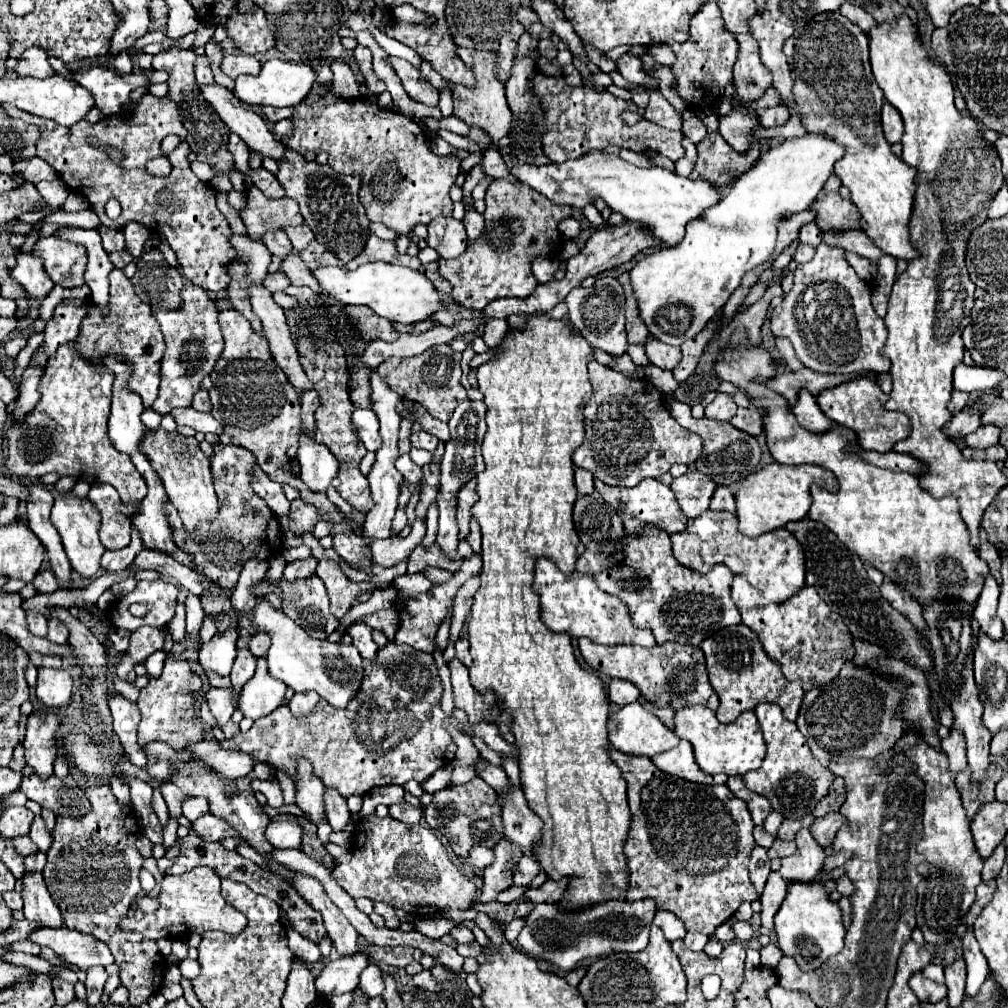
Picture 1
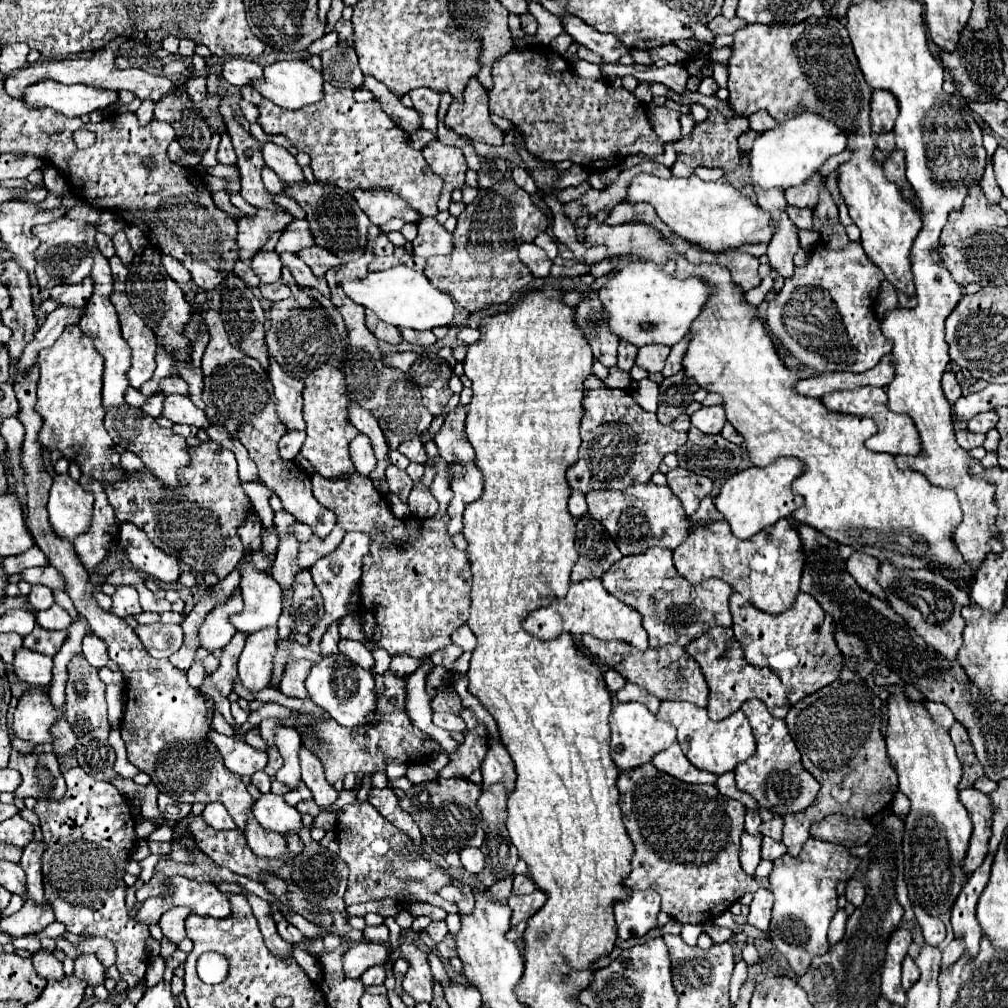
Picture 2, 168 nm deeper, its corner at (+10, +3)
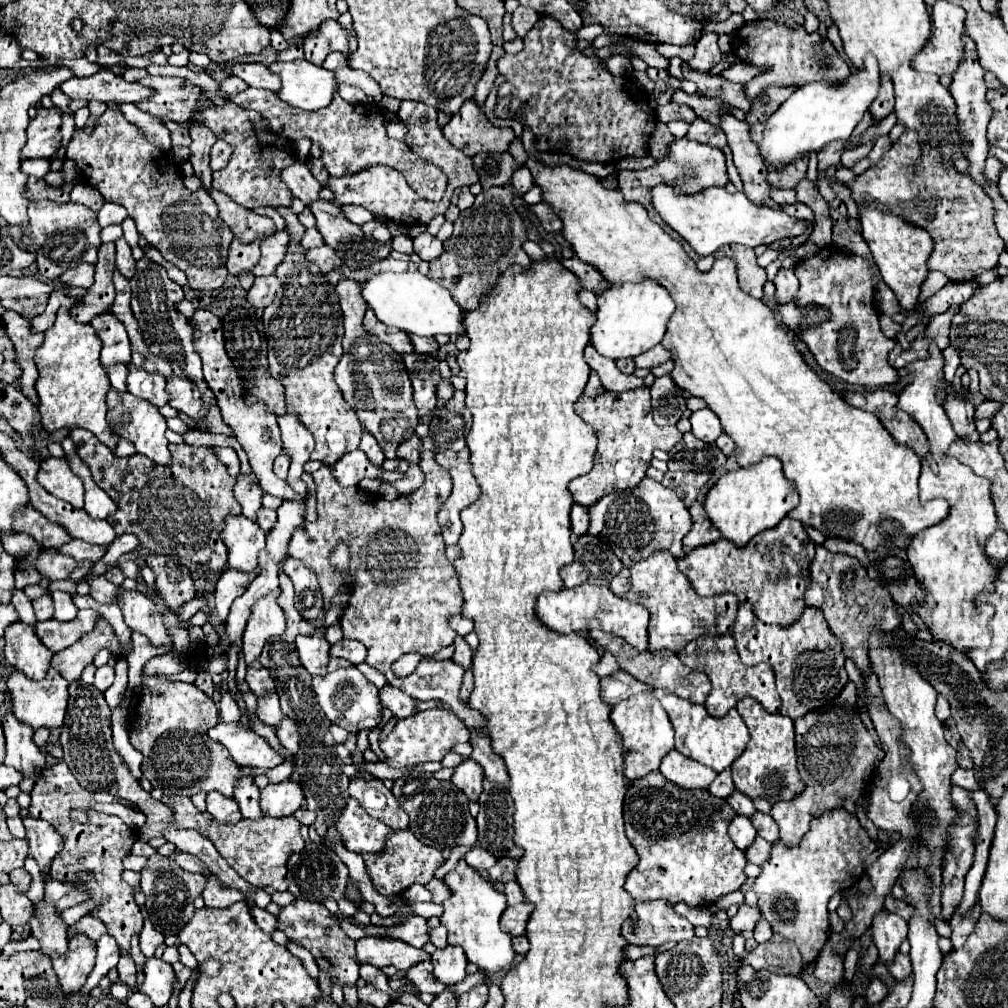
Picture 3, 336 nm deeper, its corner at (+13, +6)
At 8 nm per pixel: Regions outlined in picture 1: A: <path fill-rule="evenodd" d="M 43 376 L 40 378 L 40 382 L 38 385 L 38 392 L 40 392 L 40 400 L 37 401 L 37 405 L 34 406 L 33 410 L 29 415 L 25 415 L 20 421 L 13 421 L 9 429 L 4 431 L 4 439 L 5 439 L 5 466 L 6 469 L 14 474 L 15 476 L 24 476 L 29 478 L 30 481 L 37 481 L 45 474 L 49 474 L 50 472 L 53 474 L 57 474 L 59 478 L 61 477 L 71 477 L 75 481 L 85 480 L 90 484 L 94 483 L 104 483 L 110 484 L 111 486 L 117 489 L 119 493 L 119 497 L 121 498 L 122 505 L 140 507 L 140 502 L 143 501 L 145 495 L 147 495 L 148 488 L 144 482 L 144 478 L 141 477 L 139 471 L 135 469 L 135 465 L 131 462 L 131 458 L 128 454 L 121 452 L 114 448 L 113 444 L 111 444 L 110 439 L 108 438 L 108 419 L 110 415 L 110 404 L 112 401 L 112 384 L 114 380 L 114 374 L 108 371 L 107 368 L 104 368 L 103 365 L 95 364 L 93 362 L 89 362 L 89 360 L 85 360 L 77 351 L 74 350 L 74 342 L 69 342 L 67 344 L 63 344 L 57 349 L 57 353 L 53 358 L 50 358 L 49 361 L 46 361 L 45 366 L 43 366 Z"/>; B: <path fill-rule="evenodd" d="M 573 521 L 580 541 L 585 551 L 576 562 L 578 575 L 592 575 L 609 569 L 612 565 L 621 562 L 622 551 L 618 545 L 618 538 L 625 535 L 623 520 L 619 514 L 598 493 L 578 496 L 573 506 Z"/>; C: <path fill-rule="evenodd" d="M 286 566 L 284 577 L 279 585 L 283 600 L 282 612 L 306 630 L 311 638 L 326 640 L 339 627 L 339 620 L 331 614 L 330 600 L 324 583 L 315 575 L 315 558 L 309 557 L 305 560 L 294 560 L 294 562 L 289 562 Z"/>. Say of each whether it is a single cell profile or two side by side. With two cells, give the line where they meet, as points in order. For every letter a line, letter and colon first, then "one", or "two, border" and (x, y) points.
A: one
B: one
C: two, border (314, 574), (292, 582), (286, 581), (283, 577)

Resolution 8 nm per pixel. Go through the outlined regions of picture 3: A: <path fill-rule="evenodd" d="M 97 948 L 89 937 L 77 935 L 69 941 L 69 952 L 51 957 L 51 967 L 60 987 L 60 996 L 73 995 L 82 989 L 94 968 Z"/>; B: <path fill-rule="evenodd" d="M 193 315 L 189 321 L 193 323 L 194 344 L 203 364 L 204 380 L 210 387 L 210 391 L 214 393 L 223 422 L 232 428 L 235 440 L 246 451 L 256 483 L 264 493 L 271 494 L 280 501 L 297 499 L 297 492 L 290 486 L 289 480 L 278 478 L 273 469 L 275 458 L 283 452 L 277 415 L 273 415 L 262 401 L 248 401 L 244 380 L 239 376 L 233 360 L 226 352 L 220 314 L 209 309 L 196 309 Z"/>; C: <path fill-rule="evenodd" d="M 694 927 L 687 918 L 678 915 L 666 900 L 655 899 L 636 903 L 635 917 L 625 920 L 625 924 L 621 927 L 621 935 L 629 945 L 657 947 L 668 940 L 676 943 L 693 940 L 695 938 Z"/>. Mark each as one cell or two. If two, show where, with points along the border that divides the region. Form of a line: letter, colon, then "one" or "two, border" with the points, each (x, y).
A: one
B: one
C: one

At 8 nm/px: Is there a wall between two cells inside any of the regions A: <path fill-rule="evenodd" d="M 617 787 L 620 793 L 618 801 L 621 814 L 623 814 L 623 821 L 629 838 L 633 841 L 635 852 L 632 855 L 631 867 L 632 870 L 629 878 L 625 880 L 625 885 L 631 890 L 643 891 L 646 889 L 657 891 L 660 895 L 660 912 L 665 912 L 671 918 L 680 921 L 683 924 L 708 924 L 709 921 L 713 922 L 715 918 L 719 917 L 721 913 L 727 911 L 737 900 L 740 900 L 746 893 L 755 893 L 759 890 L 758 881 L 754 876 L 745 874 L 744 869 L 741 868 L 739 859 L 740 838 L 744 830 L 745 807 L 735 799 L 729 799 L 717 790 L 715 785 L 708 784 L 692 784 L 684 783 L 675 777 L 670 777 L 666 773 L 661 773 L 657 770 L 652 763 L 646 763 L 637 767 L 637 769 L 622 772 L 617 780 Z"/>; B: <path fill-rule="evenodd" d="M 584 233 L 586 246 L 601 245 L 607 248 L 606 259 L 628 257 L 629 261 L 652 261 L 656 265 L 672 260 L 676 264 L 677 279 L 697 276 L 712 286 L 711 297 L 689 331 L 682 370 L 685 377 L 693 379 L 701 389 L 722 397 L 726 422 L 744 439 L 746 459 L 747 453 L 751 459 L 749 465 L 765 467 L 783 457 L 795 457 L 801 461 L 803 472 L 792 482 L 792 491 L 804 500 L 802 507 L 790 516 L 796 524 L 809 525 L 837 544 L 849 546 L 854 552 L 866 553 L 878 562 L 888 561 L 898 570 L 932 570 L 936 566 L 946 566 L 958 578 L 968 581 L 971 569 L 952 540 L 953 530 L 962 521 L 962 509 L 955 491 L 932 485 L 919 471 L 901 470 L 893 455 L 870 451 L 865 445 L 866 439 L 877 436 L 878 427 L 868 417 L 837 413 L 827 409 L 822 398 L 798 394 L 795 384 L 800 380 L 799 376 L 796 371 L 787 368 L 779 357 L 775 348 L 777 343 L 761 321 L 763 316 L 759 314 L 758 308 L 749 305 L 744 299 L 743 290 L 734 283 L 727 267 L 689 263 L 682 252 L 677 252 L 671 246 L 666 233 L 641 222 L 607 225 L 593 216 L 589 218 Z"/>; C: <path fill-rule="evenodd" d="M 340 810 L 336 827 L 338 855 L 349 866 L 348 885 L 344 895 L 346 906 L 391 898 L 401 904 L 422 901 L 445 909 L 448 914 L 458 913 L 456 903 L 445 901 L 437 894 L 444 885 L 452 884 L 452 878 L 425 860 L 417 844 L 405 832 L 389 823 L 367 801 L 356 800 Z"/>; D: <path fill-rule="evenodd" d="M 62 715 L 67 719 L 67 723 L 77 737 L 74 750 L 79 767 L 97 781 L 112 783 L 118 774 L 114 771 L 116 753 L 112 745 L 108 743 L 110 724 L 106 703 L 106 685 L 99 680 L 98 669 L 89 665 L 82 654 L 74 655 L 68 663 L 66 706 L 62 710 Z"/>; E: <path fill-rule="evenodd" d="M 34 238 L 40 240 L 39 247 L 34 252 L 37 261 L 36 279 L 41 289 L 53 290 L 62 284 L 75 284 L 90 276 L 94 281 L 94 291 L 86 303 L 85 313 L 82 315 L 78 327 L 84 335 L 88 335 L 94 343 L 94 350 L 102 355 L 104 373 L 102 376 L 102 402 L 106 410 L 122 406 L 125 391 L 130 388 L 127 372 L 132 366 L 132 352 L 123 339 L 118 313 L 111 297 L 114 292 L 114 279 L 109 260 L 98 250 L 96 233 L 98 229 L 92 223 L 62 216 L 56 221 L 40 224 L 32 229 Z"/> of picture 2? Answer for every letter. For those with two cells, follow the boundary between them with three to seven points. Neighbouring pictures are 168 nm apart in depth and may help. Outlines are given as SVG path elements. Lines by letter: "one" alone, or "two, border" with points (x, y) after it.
A: one
B: one
C: one
D: one
E: two, border (96, 248), (91, 252), (93, 264), (89, 272), (90, 275)

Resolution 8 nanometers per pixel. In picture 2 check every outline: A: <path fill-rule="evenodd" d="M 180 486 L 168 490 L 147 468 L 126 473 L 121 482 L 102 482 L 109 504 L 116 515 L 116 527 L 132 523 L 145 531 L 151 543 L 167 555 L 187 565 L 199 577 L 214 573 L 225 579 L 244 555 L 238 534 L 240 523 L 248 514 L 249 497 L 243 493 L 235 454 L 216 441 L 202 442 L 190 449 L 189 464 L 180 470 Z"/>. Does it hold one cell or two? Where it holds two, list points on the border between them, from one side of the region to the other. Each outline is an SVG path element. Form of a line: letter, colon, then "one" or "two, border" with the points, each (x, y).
A: one

